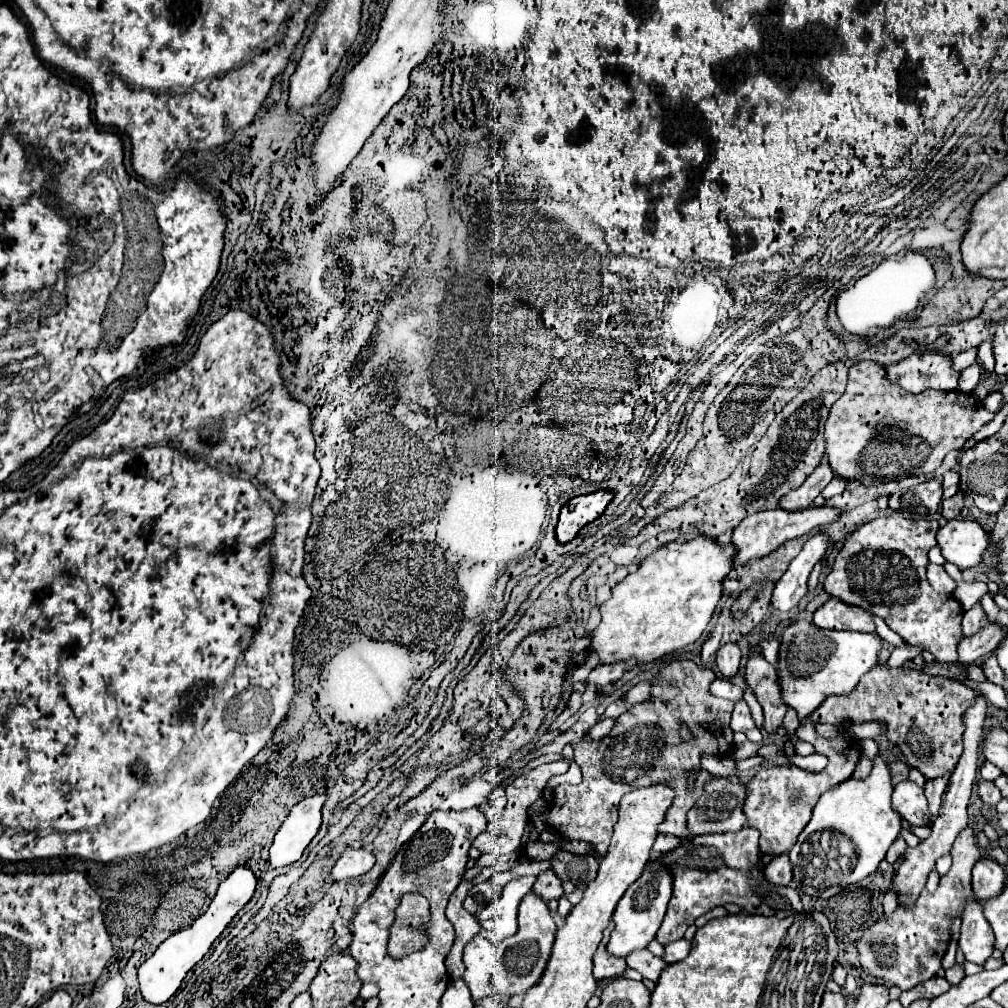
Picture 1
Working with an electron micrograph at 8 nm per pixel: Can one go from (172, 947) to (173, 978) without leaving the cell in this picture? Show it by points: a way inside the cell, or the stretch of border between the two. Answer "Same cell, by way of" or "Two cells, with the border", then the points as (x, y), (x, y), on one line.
Same cell, by way of (173, 963)

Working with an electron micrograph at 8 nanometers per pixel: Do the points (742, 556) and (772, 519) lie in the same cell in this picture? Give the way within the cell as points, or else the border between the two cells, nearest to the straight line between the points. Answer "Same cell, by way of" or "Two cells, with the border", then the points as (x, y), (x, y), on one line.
Same cell, by way of (759, 544)

